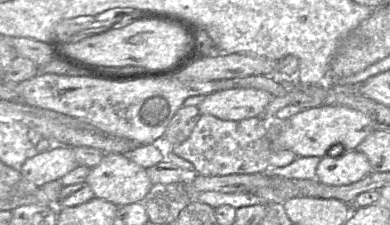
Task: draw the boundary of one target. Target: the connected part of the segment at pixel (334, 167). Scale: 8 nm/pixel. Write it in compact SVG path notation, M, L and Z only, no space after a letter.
M354 150L340 157L323 156L317 166L316 179L327 185L343 186L355 183L371 172L367 156Z

